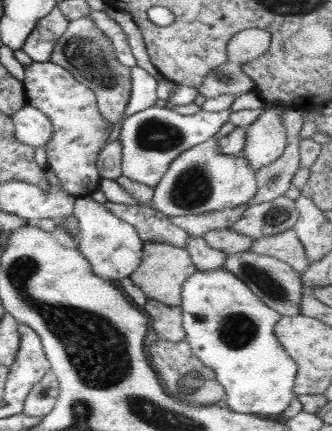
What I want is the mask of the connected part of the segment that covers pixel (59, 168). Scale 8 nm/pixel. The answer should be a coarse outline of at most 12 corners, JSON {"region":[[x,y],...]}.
{"region":[[52,61],[25,66],[26,104],[52,125],[47,167],[76,198],[102,179],[112,126]]}

